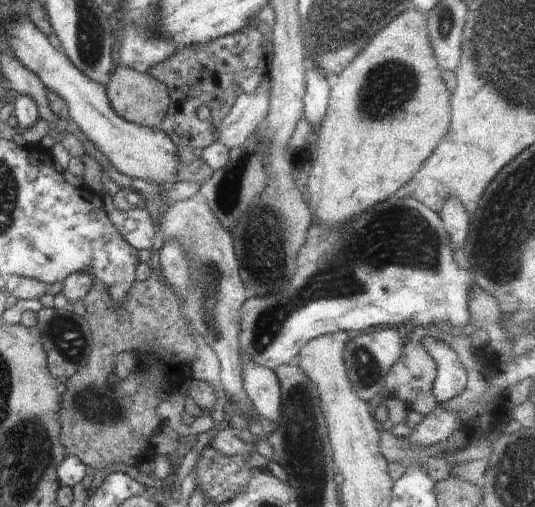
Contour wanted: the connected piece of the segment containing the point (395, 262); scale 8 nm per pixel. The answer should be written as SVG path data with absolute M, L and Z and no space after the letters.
M395 194L339 223L337 227L323 225L312 215L305 243L297 253L297 269L289 285L277 295L249 297L241 307L240 353L251 361L276 370L299 356L304 345L320 335L337 331L365 331L369 327L391 327L401 323L418 326L465 327L471 321L469 291L474 276L461 269L453 258L454 250L440 214L415 199L399 198Z

